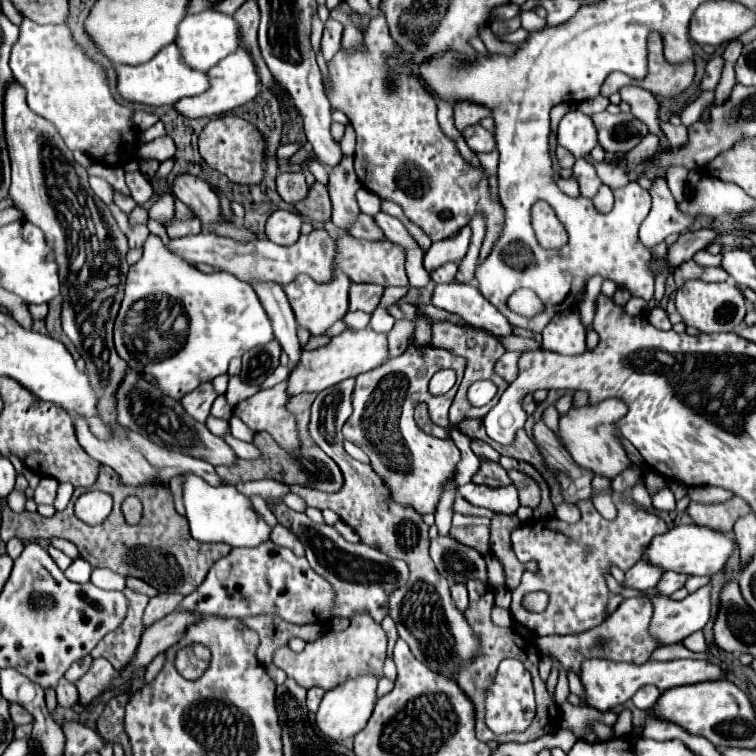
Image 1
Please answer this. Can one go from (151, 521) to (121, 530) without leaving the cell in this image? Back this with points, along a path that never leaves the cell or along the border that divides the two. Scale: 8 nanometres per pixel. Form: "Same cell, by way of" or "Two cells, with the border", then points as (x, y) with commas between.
Same cell, by way of (127, 531)

